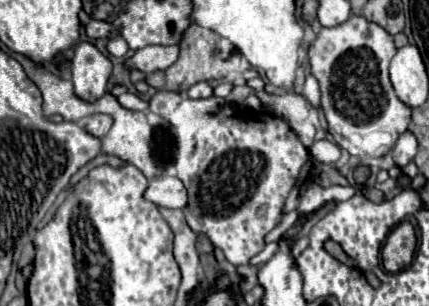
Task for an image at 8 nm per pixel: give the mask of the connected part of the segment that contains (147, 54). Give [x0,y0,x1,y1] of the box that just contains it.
[124,46,178,72]

